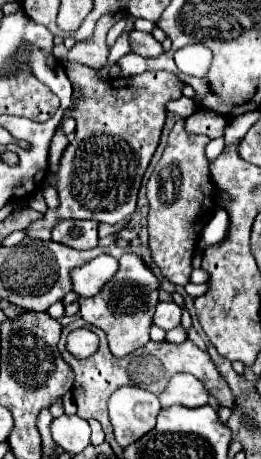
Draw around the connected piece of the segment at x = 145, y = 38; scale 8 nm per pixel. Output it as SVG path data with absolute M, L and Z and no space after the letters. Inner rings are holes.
M130 31L130 51L140 57L158 57L162 53L162 45L150 33Z

